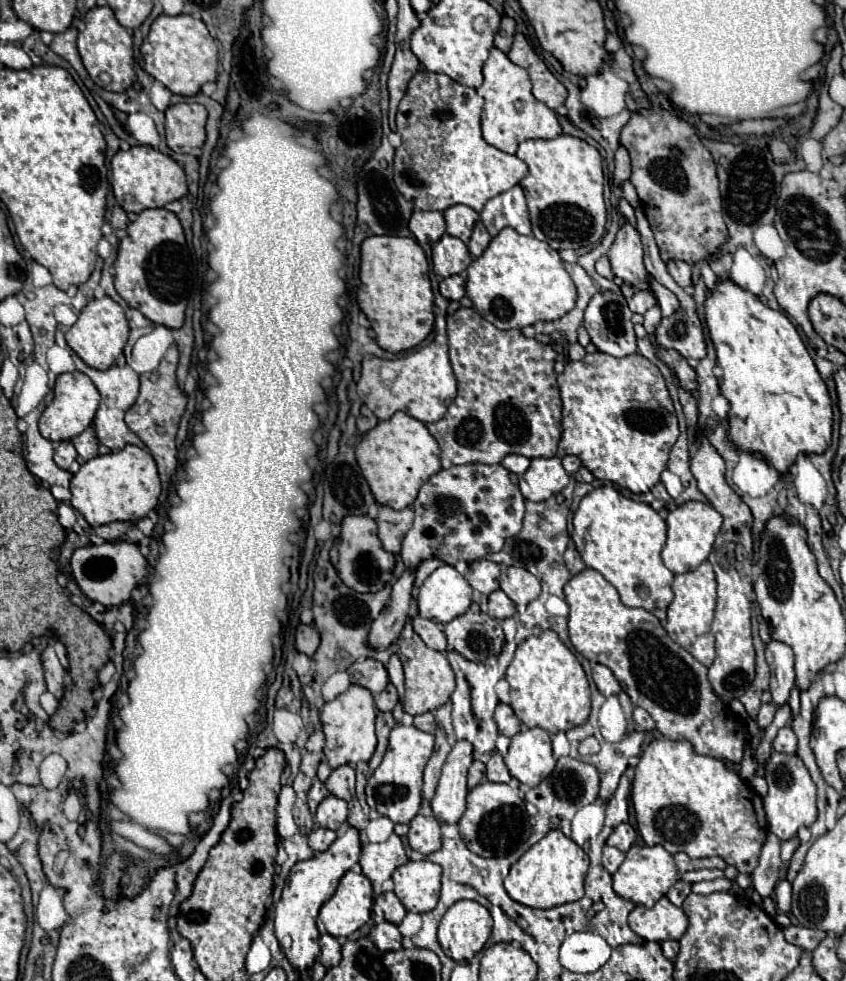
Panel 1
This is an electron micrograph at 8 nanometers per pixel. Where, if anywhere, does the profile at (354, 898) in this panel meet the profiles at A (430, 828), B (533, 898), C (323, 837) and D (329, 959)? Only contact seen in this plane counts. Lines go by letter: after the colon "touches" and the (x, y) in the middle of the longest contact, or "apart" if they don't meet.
A: apart
B: apart
C: apart
D: touches (334, 936)

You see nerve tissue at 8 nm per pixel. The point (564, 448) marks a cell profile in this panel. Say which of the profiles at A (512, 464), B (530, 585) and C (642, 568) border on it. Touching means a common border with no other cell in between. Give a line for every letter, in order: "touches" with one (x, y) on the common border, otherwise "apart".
A: apart
B: apart
C: touches (610, 484)

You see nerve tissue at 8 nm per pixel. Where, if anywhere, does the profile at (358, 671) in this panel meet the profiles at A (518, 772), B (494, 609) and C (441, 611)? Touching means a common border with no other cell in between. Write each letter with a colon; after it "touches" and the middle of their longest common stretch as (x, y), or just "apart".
A: apart
B: apart
C: apart

